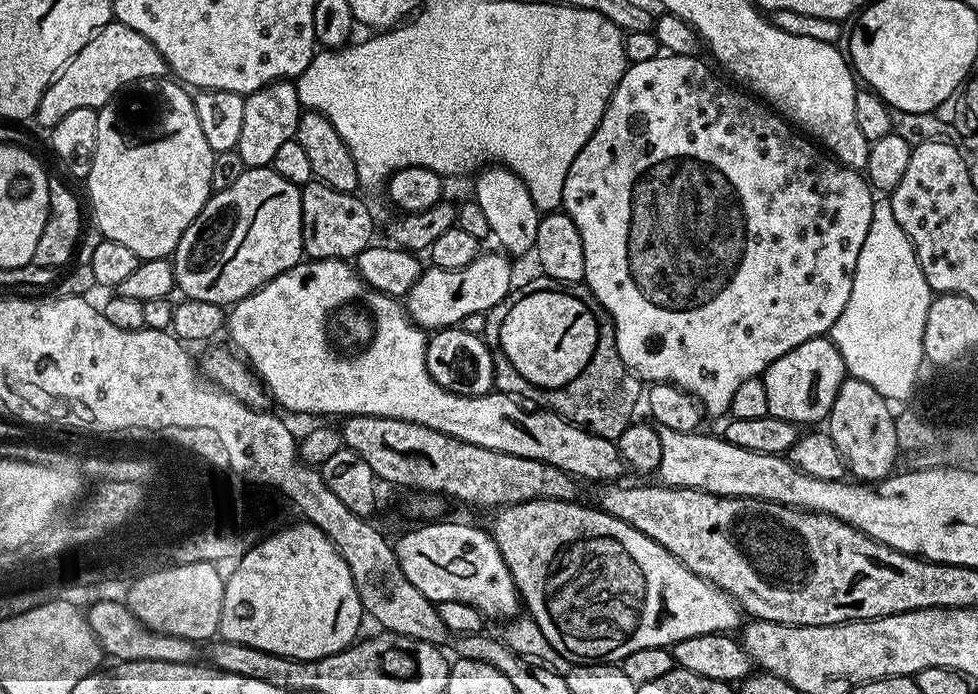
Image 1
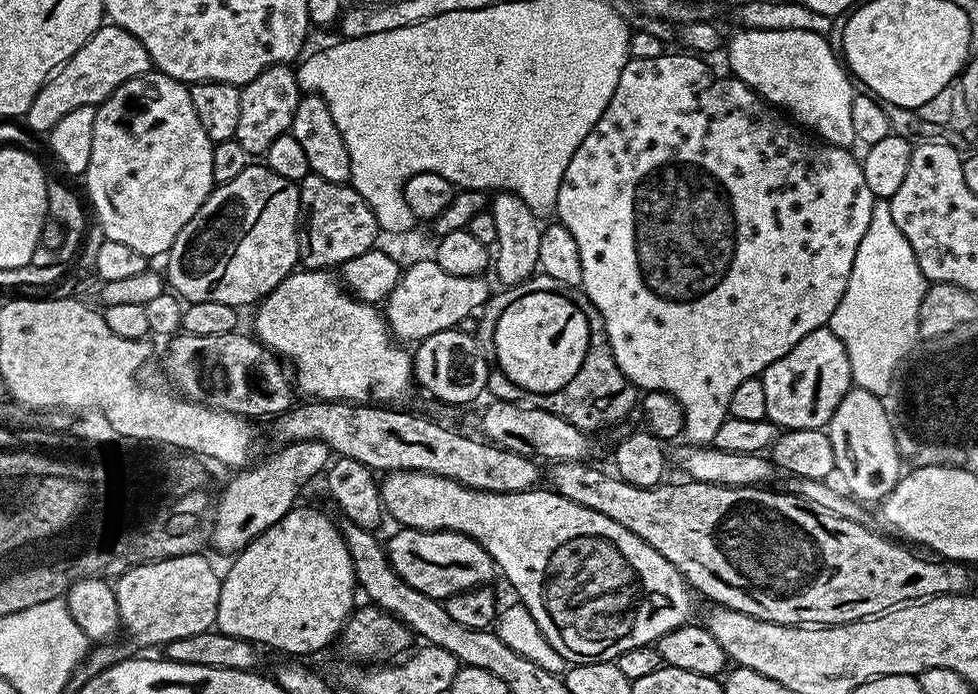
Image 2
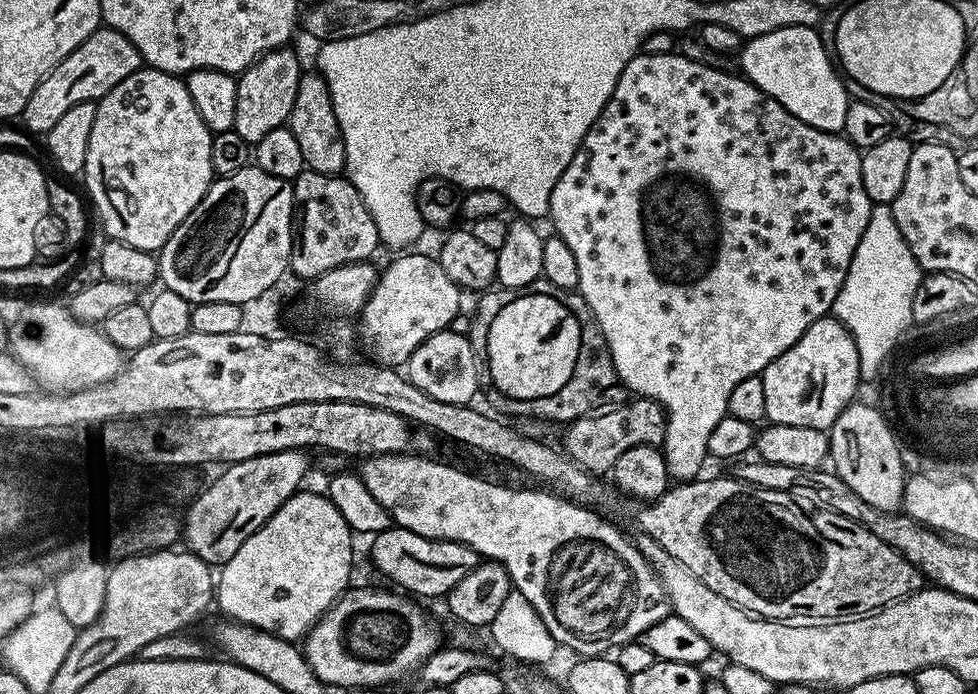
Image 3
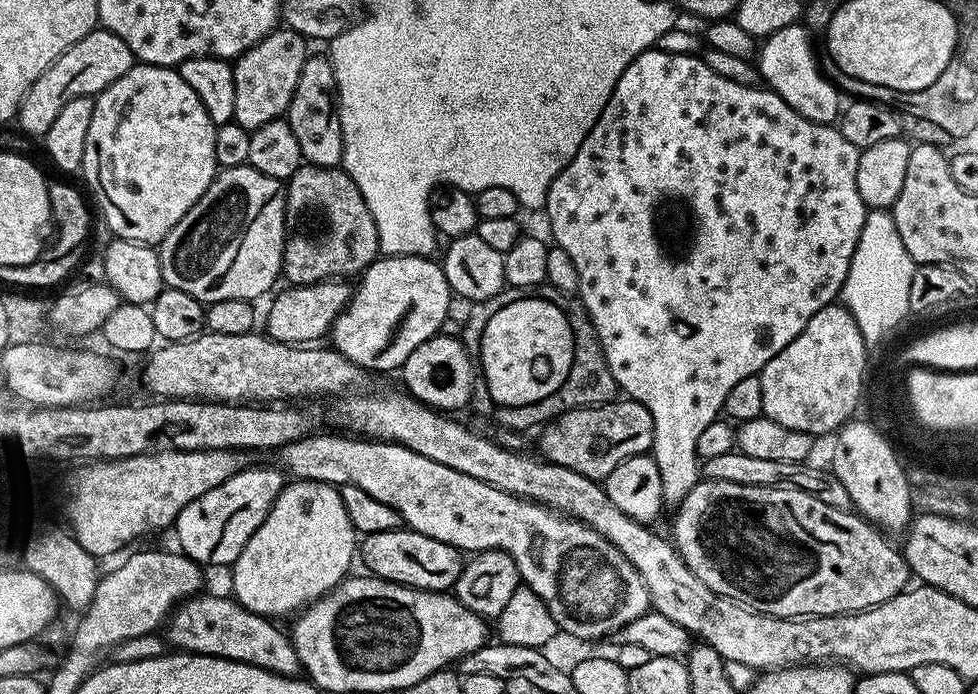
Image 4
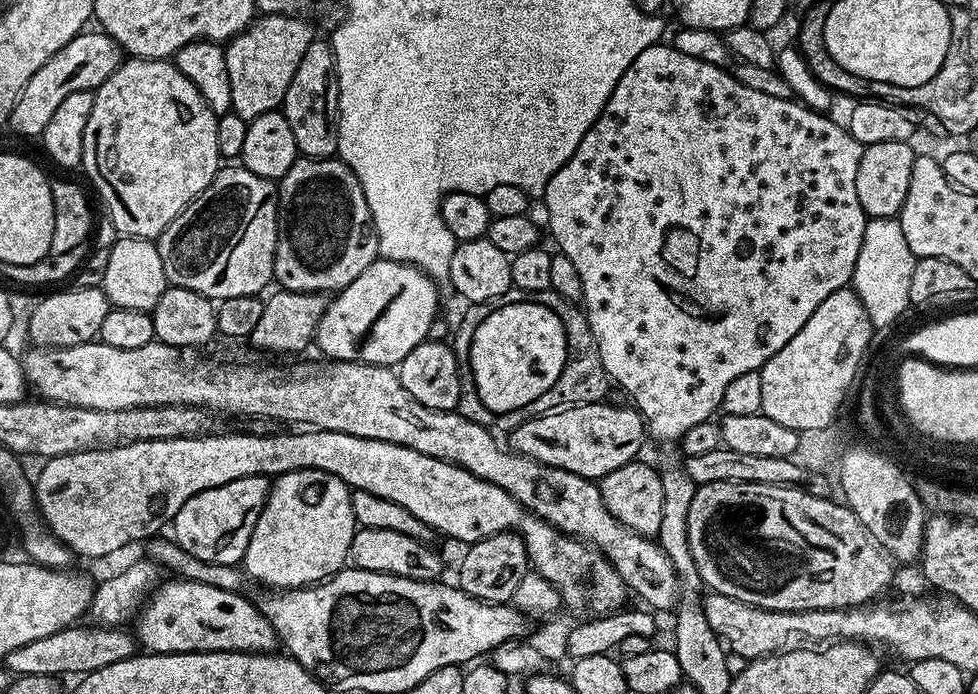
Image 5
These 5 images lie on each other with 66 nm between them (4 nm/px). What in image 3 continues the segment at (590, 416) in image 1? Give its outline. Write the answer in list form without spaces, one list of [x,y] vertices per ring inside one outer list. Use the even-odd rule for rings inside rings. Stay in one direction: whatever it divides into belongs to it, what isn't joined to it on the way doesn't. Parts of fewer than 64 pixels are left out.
[[[579,291],[563,293],[564,304],[569,310],[576,313],[580,323],[580,346],[576,369],[570,374],[570,382],[561,389],[559,395],[534,398],[533,400],[501,399],[499,415],[508,416],[537,416],[540,420],[556,420],[561,416],[564,422],[579,420],[582,416],[593,415],[595,410],[611,410],[626,400],[626,389],[621,384],[618,374],[614,370],[614,362],[610,358],[610,350],[606,346],[606,338],[598,326],[598,322],[592,316],[592,312],[586,306]]]

